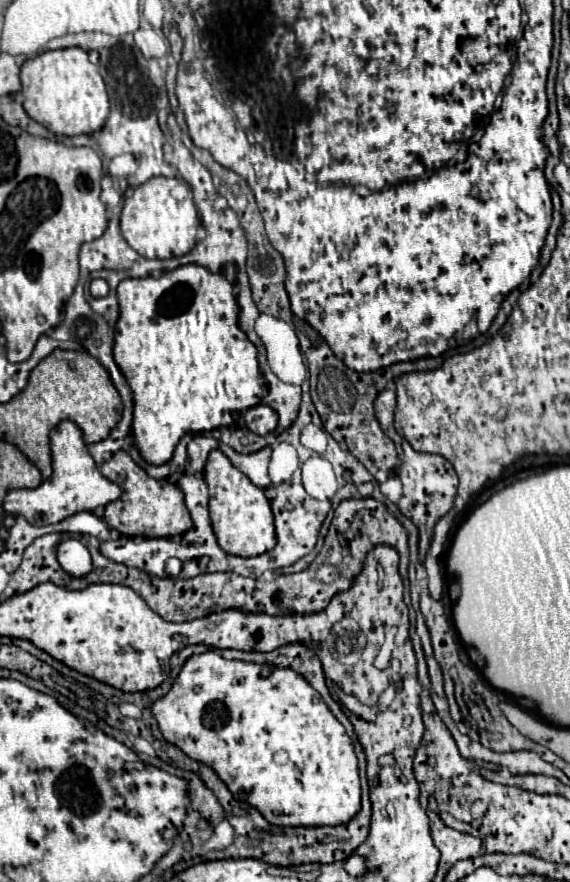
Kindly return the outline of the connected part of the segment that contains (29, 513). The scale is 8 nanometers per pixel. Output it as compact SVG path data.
M61 421L51 431L51 453L53 453L53 475L35 489L9 491L3 503L9 515L21 515L31 525L51 525L67 519L69 515L105 507L113 499L121 497L121 487L117 487L117 483L101 475L99 467L95 465L93 457L87 451L87 443L83 441L81 429L73 421Z

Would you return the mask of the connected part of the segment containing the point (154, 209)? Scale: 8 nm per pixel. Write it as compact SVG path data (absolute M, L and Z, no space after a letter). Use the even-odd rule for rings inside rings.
M153 177L147 183L139 185L129 199L125 199L123 213L121 213L121 233L125 241L143 257L147 259L173 259L189 253L197 241L197 229L201 225L197 205L193 201L193 191L187 181L177 177Z

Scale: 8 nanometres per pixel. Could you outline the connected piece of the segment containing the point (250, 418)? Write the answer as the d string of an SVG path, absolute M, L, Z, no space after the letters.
M257 405L257 407L251 407L249 411L245 411L243 415L245 419L245 425L257 433L257 435L267 435L267 433L273 433L275 427L277 427L277 413L269 407L269 405Z

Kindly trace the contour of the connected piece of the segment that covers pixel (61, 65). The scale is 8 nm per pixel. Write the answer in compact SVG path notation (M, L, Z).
M81 47L45 51L27 59L21 67L21 83L25 97L23 109L55 135L91 135L101 129L109 117L109 97L99 67L89 61L87 51Z

